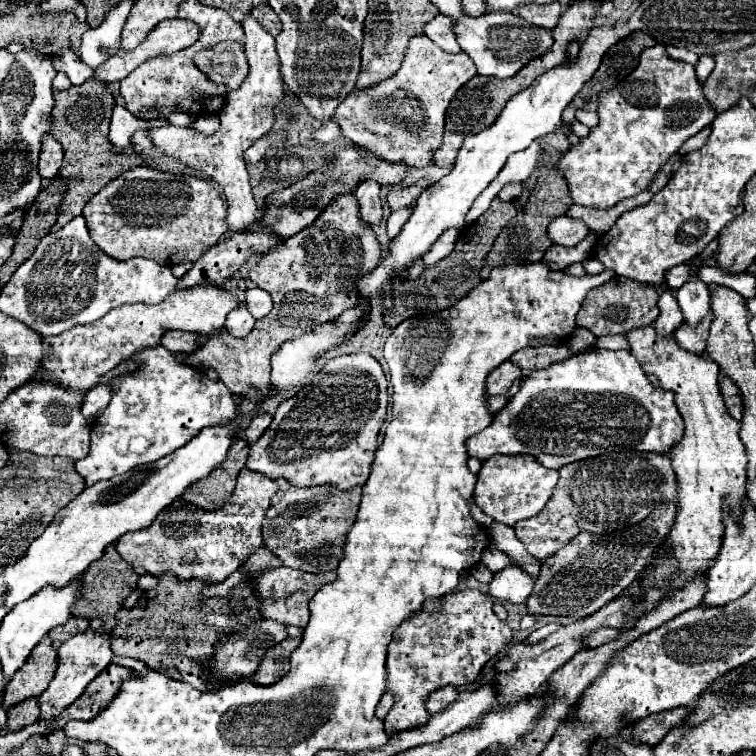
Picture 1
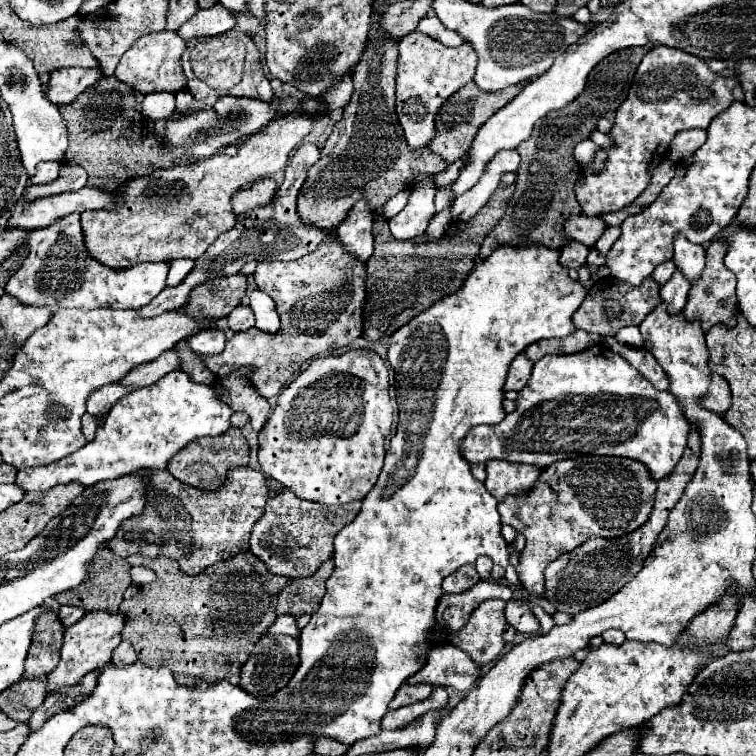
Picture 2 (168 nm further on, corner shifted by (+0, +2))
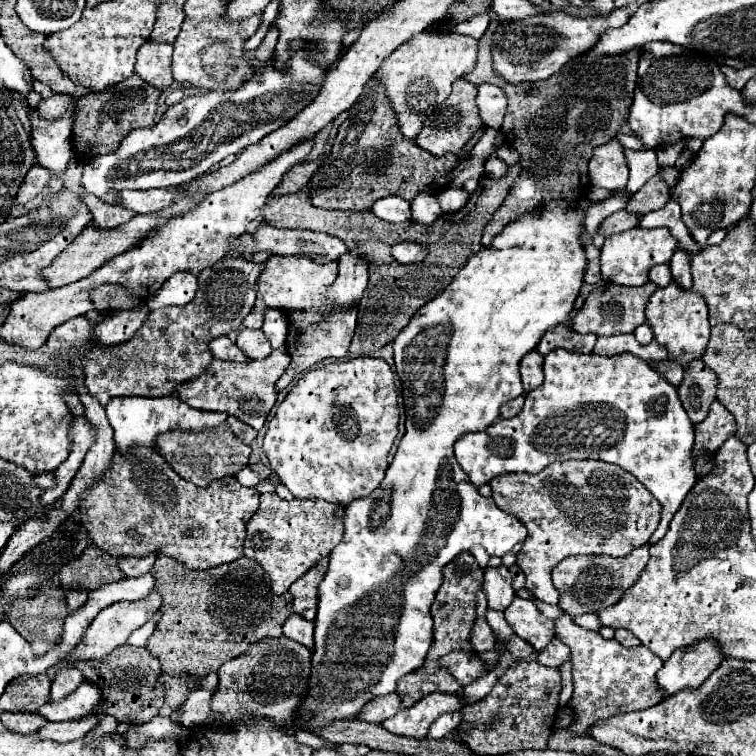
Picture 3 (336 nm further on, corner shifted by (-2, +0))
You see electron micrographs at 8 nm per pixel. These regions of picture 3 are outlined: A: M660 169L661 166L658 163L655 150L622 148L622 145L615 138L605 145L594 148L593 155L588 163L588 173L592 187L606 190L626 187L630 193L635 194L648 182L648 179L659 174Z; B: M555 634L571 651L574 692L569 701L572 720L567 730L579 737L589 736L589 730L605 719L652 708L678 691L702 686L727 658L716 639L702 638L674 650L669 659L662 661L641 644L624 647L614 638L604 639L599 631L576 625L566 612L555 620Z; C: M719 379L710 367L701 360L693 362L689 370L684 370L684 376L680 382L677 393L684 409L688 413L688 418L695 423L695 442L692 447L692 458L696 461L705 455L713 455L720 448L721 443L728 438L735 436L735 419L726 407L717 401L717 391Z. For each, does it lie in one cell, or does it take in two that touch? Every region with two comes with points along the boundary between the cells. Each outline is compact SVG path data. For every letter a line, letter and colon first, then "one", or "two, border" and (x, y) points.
A: two, border (623, 148), (622, 151), (628, 168), (625, 186)
B: two, border (663, 661), (655, 675), (655, 681), (665, 697)
C: two, border (716, 400), (709, 406), (705, 417), (695, 424)

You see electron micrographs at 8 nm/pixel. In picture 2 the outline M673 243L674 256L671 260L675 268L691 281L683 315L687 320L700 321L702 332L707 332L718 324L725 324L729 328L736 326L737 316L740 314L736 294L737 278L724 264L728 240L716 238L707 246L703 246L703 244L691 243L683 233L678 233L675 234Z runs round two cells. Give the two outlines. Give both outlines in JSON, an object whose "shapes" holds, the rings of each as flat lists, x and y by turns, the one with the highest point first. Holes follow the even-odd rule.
{"shapes":[[[683,233,675,234,674,256,671,259,689,281,695,281,703,273,706,250,703,244,688,241]],[[722,238,711,240,711,243,705,246,706,255,703,273,698,279,691,281,683,315,687,317,687,320,700,321,702,332,707,332,711,327,718,324,725,324,729,328,737,324,737,316,740,314,736,294,737,278,724,264,727,249,728,240]]]}

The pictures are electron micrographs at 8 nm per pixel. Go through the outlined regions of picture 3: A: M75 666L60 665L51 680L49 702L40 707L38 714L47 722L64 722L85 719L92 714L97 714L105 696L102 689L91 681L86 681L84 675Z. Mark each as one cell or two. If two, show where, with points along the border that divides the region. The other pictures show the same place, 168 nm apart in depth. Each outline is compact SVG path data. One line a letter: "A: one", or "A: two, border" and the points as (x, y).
A: two, border (85, 680), (72, 693), (59, 700), (49, 702)

